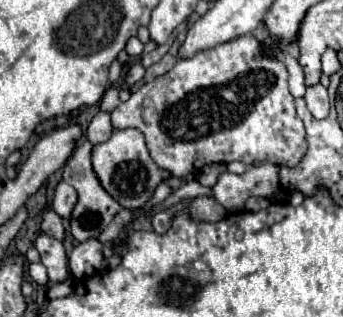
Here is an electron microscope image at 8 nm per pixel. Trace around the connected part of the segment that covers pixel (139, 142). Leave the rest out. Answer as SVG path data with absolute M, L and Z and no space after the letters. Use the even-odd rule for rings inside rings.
M135 128L115 130L107 142L97 144L93 148L93 168L95 168L95 174L99 176L103 188L123 208L131 208L131 210L143 208L153 198L153 190L169 176L167 170L159 168L151 160L149 150L145 146L145 136Z

